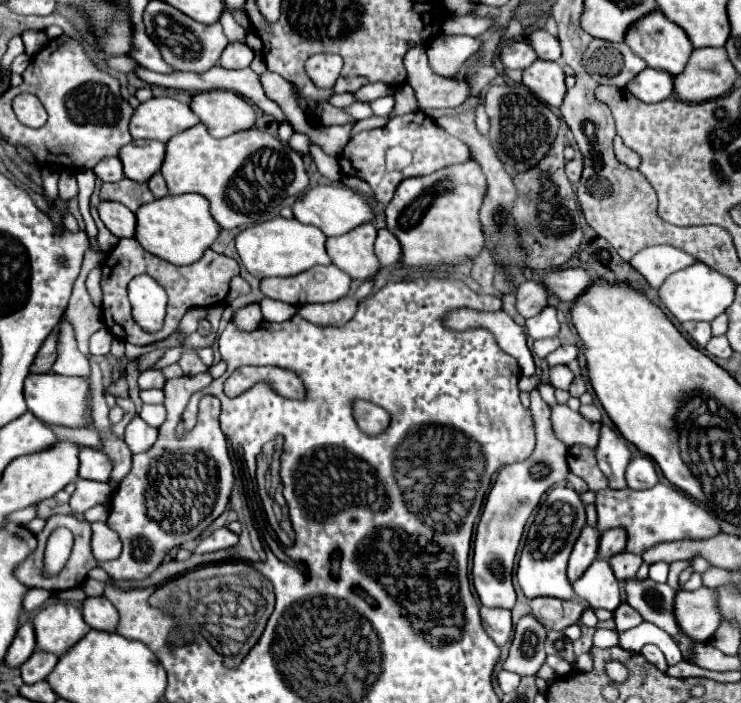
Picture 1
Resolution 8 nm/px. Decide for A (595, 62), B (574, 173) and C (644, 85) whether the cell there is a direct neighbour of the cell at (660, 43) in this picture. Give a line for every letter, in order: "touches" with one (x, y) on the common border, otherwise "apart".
A: touches (635, 54)
B: apart
C: touches (660, 70)

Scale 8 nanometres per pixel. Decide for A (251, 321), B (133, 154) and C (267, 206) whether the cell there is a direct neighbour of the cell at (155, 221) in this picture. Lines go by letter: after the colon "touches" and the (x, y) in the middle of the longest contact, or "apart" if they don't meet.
A: apart
B: apart
C: touches (207, 201)

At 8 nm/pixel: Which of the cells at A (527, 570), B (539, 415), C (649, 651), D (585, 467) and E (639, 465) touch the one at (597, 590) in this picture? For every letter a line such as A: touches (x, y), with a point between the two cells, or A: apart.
A: touches (574, 590)
B: apart
C: apart
D: apart
E: apart

